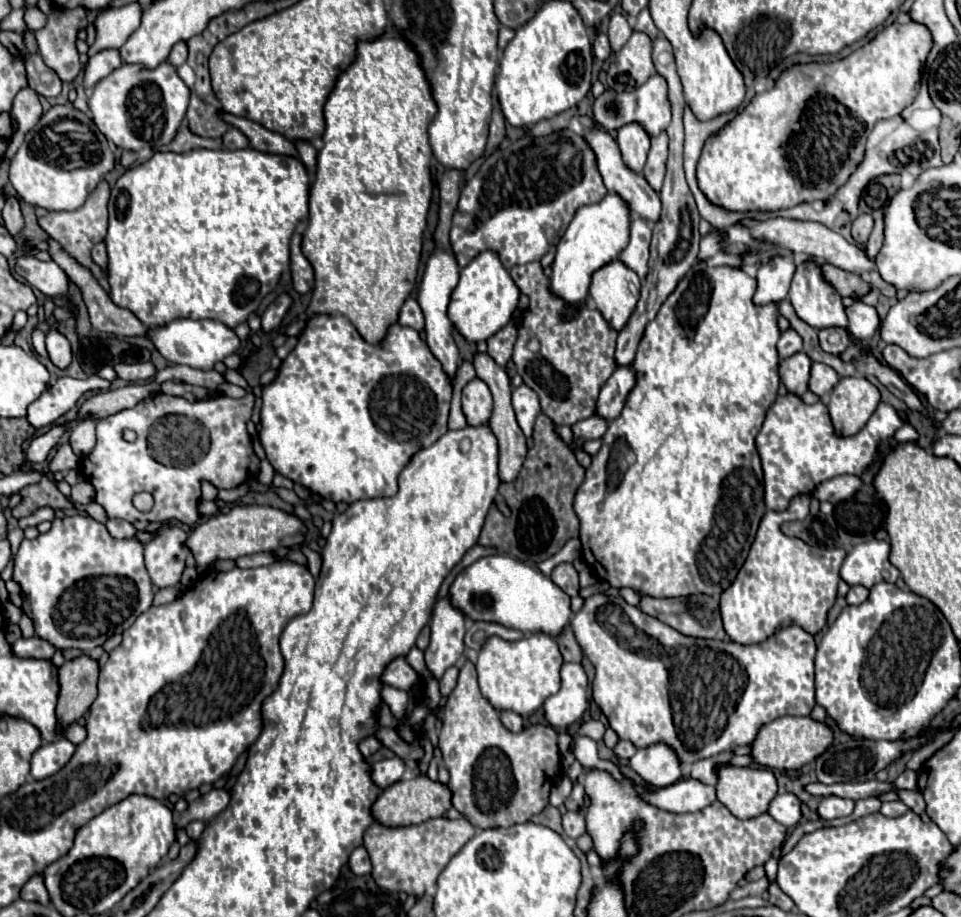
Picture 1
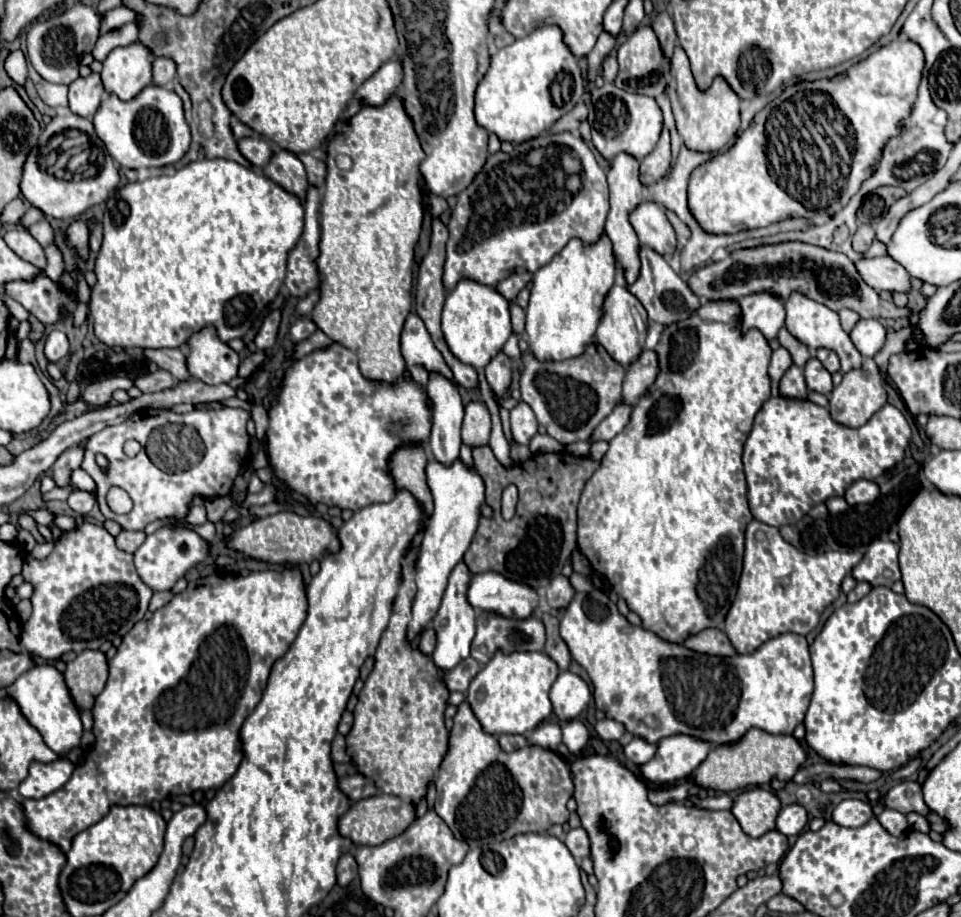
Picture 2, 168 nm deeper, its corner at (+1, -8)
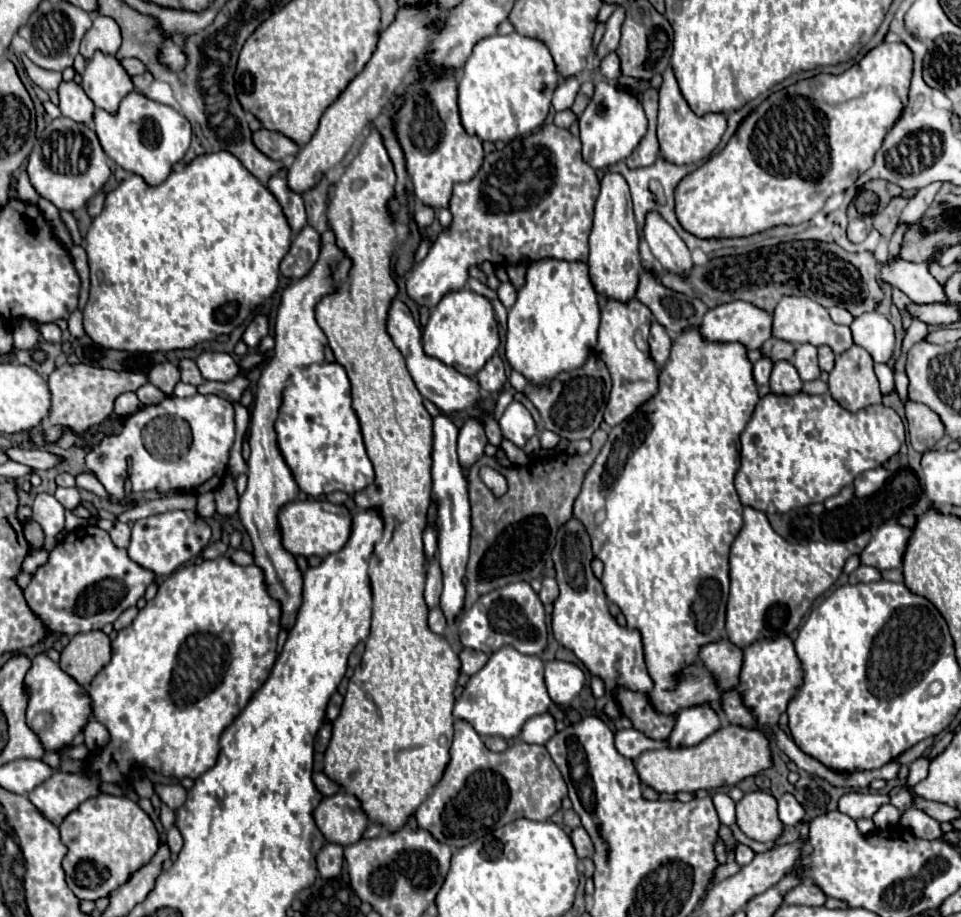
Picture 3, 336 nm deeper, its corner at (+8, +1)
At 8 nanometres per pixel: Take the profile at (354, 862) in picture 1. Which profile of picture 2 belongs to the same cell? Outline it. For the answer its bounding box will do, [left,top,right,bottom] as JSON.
[337,854,357,886]

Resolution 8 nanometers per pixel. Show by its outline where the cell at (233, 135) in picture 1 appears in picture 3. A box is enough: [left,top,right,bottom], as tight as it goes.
[254,129,298,161]

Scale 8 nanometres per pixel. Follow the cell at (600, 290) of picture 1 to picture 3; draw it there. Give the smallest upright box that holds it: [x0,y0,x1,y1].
[596,299,660,427]

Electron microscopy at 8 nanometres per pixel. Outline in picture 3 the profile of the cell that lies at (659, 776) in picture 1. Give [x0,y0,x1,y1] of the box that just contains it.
[670,705,720,747]

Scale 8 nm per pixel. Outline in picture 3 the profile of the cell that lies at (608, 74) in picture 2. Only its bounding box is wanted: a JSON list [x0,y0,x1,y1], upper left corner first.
[600,53,620,81]

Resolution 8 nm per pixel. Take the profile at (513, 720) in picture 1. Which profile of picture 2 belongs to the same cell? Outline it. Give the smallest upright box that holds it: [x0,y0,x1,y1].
[497,734,527,752]

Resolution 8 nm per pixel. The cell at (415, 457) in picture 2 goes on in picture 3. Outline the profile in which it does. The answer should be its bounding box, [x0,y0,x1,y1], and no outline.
[316,129,460,833]

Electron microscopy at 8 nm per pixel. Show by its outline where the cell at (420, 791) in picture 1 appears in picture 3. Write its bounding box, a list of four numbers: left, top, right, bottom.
[312,791,368,847]

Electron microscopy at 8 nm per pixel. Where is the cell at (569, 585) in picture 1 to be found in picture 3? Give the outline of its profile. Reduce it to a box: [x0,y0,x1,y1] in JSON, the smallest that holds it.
[538,577,558,607]

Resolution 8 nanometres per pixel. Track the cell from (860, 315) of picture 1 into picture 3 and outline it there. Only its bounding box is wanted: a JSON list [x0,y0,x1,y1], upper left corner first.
[850,311,896,363]

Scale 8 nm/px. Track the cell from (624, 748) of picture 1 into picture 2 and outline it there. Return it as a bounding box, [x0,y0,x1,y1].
[625,738,657,766]

